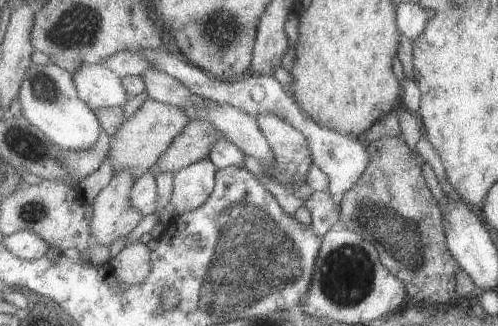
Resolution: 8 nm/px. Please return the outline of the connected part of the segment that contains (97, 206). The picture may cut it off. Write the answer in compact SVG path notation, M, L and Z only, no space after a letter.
M131 170L119 172L95 198L90 221L92 238L97 244L109 248L117 239L131 234L143 220L143 211L129 202L135 182Z

